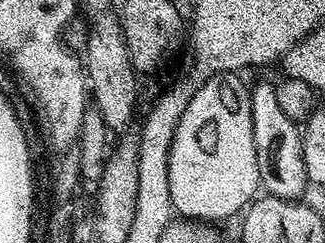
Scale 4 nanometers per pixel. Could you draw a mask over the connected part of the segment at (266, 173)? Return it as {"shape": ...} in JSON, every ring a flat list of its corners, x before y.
{"shape":[[259,84,251,92,249,103,251,105,251,141,255,144,255,171,259,177,259,183,272,196,279,196,282,200,298,201,299,196,306,188,309,188,305,162,303,161,303,137,296,121,285,116,279,103,277,103,276,85]]}

